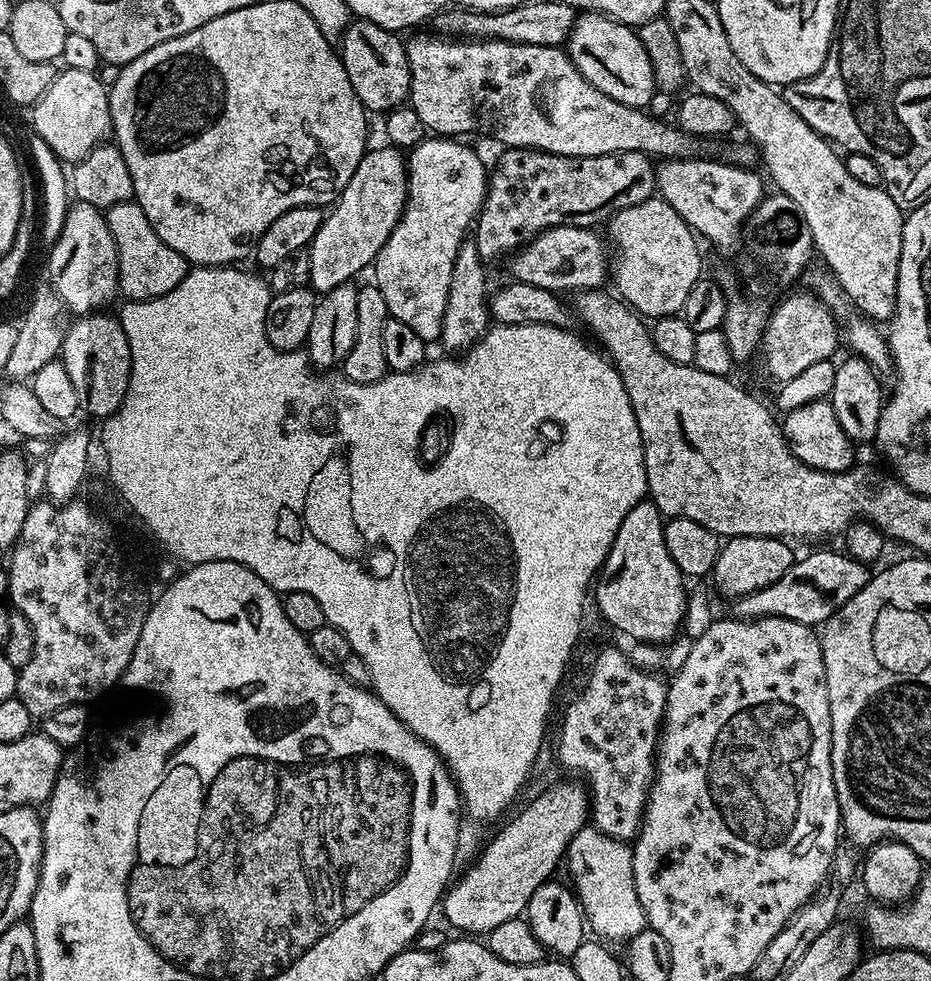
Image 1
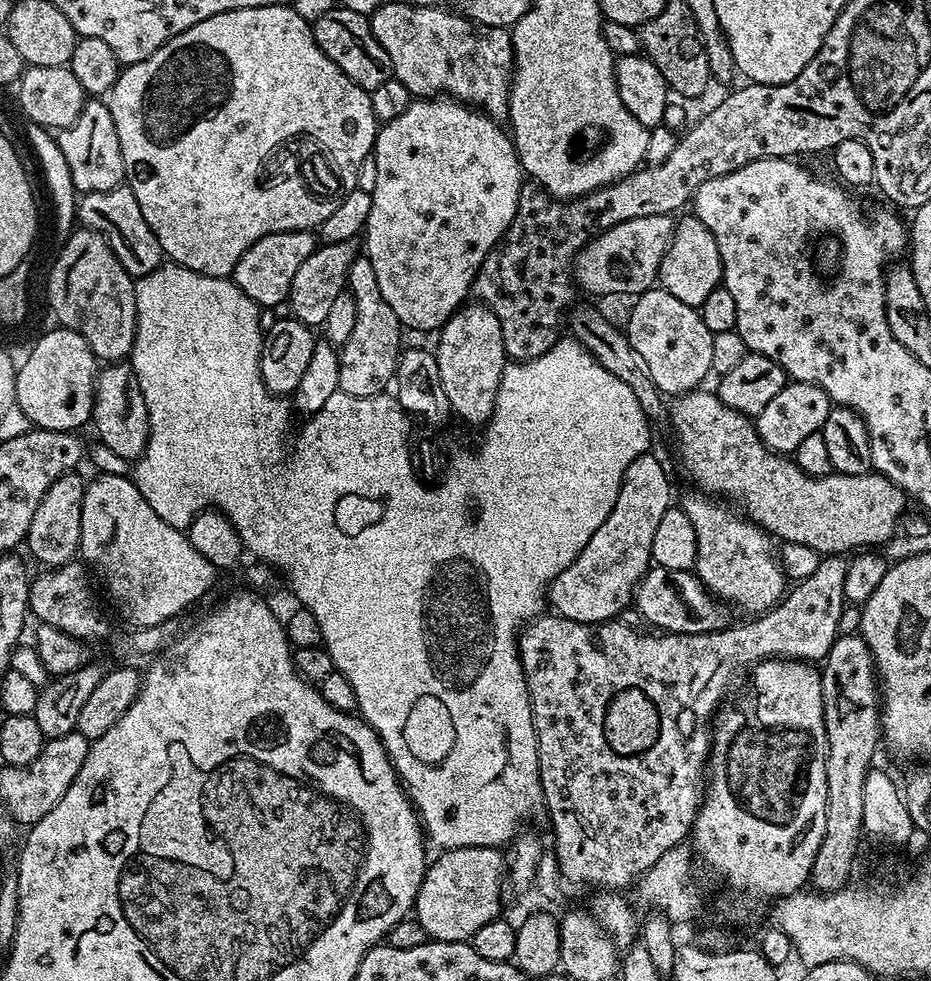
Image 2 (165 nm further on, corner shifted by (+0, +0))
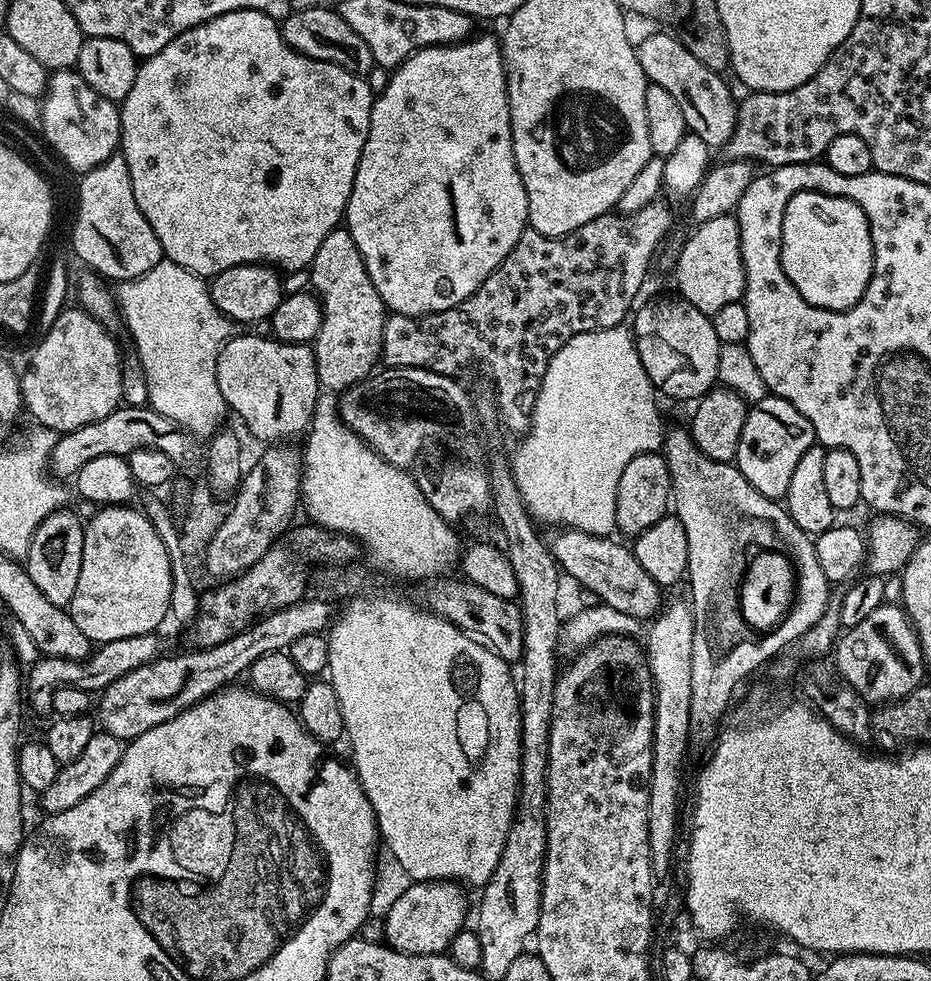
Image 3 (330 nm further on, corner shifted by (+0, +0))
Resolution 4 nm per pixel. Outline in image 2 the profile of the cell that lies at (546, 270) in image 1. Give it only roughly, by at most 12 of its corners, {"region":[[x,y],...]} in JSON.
{"region":[[630,218],[600,232],[574,261],[599,298],[657,283],[677,221]]}

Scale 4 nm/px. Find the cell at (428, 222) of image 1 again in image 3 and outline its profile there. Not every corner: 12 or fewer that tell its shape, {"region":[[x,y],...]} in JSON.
{"region":[[497,37],[372,101],[346,227],[385,309],[457,308],[529,227]]}

